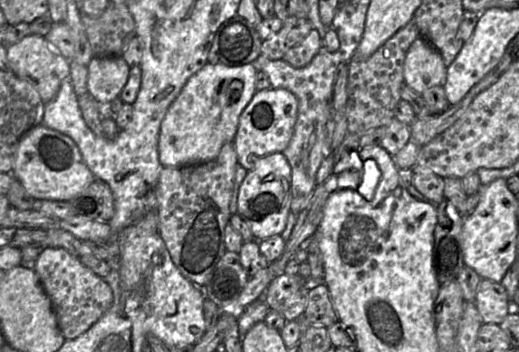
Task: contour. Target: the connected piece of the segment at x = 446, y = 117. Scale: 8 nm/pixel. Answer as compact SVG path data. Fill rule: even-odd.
M465 96L459 103L449 106L440 113L427 117L417 117L410 126L410 141L419 146L428 144L436 136L450 128L468 109L474 98Z

